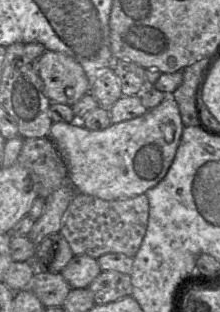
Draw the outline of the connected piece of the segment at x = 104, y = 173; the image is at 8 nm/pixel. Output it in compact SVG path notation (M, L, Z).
M168 95L159 105L131 120L99 131L82 125L53 122L49 137L68 170L68 181L78 193L111 201L136 197L157 185L176 155L184 125L177 102Z

